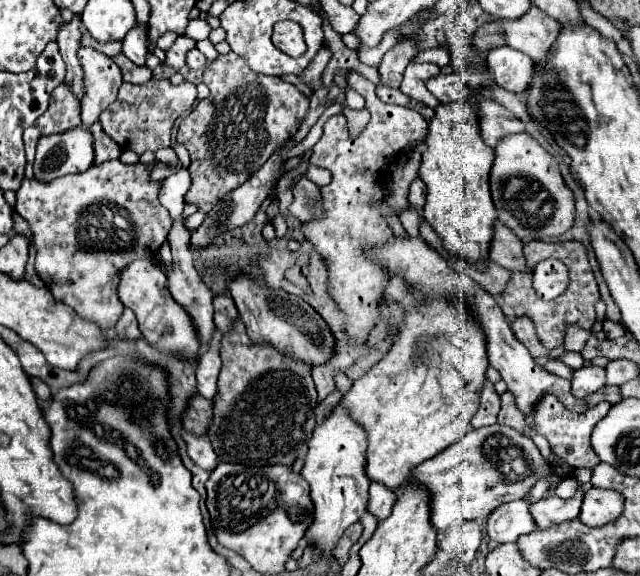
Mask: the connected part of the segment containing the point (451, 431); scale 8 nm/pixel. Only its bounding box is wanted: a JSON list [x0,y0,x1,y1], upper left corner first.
[340,296,486,490]

